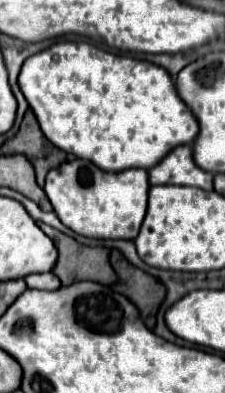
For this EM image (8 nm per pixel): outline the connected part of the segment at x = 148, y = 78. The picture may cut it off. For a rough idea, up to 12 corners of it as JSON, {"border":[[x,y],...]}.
{"border":[[85,41],[31,55],[43,135],[151,169],[199,123],[159,65]]}

